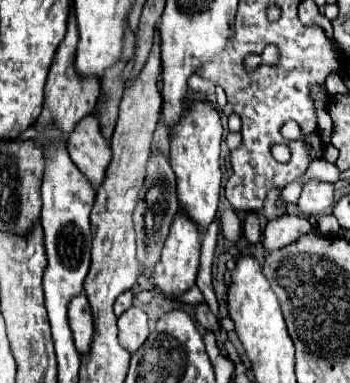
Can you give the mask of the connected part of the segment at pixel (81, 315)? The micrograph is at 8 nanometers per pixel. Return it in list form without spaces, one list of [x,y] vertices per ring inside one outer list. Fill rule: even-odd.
[[[78,295],[68,305],[68,317],[70,317],[70,329],[74,335],[76,349],[82,357],[90,353],[92,335],[94,335],[94,321],[92,321],[92,309],[84,295]]]

